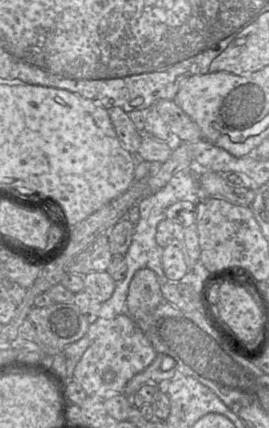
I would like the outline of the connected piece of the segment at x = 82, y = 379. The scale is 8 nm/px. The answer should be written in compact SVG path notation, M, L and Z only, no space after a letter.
M127 313L111 320L93 343L87 348L77 363L73 379L90 397L105 399L110 395L123 394L126 384L138 373L147 368L155 359L155 350Z

